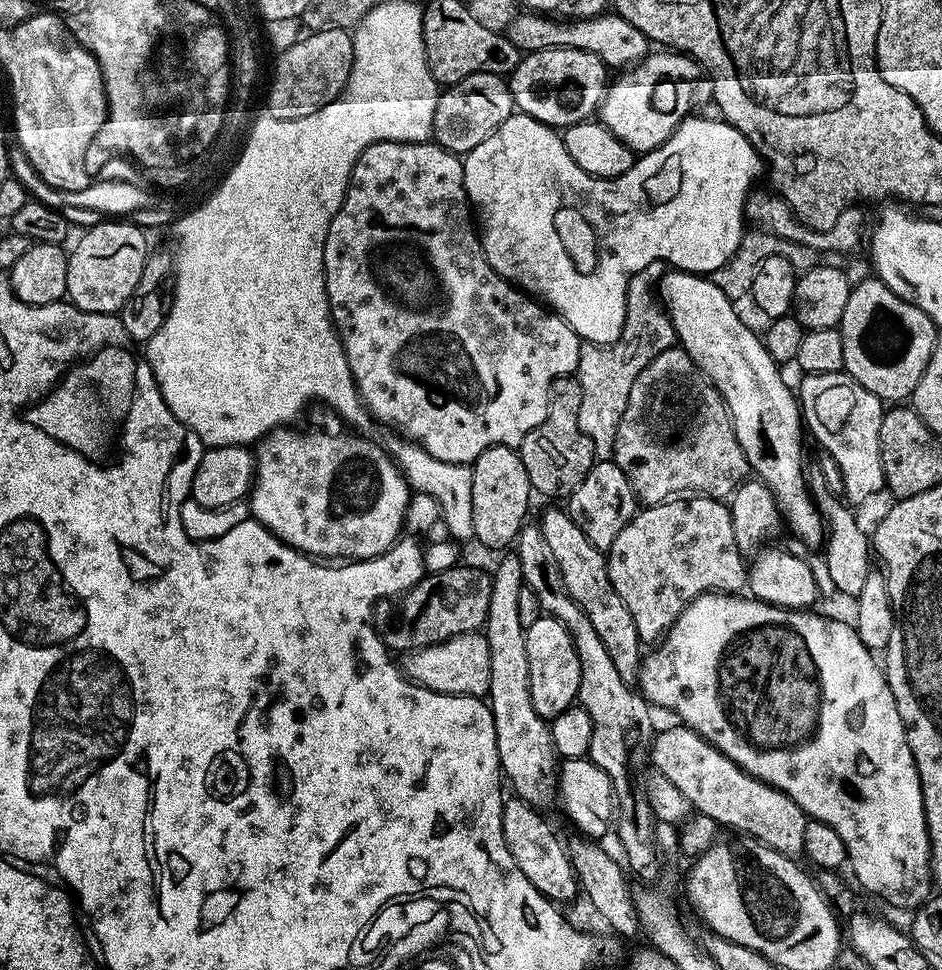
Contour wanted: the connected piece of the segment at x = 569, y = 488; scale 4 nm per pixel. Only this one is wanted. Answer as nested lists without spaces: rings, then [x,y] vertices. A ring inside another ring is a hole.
[[[568,392],[558,396],[551,401],[544,423],[526,434],[526,438],[518,445],[518,451],[532,487],[539,495],[541,492],[544,496],[567,498],[574,490],[578,490],[582,478],[586,478],[597,459],[595,446],[590,442],[590,438],[586,438],[574,415],[578,407],[577,397]]]

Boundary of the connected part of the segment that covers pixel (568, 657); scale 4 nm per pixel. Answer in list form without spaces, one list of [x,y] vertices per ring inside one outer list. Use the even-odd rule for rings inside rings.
[[[541,615],[538,622],[527,625],[524,629],[526,634],[526,658],[530,662],[530,698],[534,702],[534,710],[543,720],[552,721],[562,710],[573,707],[577,703],[576,695],[582,678],[582,666],[578,662],[578,650],[574,650],[572,635],[552,616]]]

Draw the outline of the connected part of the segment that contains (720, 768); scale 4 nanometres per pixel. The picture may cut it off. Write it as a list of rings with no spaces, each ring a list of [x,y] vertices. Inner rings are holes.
[[[675,726],[657,731],[652,741],[650,764],[653,769],[662,774],[691,802],[693,809],[701,816],[714,818],[717,825],[733,828],[733,833],[751,836],[754,840],[761,840],[766,846],[778,850],[778,854],[800,858],[804,856],[804,839],[806,826],[810,817],[803,812],[793,800],[782,790],[770,787],[766,782],[752,776],[746,770],[737,766],[722,750],[715,748],[706,738],[700,736],[693,728]]]

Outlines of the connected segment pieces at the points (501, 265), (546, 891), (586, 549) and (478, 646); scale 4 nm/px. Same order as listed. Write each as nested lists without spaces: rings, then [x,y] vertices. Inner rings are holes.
[[[517,111],[510,118],[506,118],[506,122],[502,122],[502,126],[498,126],[498,130],[494,130],[494,134],[490,138],[486,138],[486,142],[482,142],[478,146],[474,146],[472,152],[467,153],[463,157],[464,162],[464,185],[466,186],[466,194],[468,195],[468,203],[472,205],[473,209],[478,210],[478,231],[480,234],[480,242],[484,245],[484,253],[486,258],[490,262],[492,269],[500,275],[504,280],[511,280],[517,288],[528,293],[529,296],[543,302],[551,311],[555,312],[557,316],[564,319],[567,324],[571,326],[575,332],[581,338],[581,341],[595,344],[597,346],[603,346],[605,344],[613,344],[616,339],[622,334],[622,326],[624,325],[624,319],[626,318],[626,294],[628,293],[628,281],[632,279],[634,274],[638,274],[642,270],[646,270],[646,266],[657,262],[669,262],[673,260],[673,265],[678,266],[681,272],[690,272],[693,274],[711,274],[718,271],[718,269],[724,265],[727,265],[728,261],[740,248],[740,243],[743,240],[743,236],[746,231],[746,224],[744,224],[744,203],[748,200],[748,191],[752,188],[752,183],[760,176],[760,164],[762,168],[762,157],[754,150],[754,146],[744,137],[735,126],[729,124],[727,120],[723,118],[715,118],[716,120],[703,120],[700,114],[693,115],[691,118],[681,122],[676,127],[676,133],[665,142],[660,144],[653,152],[643,153],[633,163],[630,170],[626,170],[626,174],[615,177],[611,180],[602,180],[599,176],[591,176],[586,174],[586,170],[582,170],[582,166],[578,166],[578,162],[574,162],[574,158],[570,158],[570,154],[566,154],[566,146],[564,145],[563,135],[557,129],[548,127],[547,124],[538,122],[534,118],[530,118],[525,112]]]
[[[519,798],[505,799],[502,810],[502,832],[508,843],[518,870],[530,878],[530,882],[543,896],[553,902],[572,900],[578,896],[578,881],[568,858],[565,841],[556,837],[556,832],[544,821],[545,813]]]
[[[563,507],[546,509],[538,517],[538,523],[562,570],[562,582],[566,582],[566,590],[570,590],[570,598],[574,598],[574,602],[578,602],[578,606],[586,610],[590,623],[598,633],[598,638],[602,638],[602,643],[606,645],[606,651],[610,654],[618,674],[621,675],[622,682],[635,685],[640,679],[642,641],[634,626],[630,610],[626,610],[626,602],[618,598],[618,590],[614,590],[610,582],[605,553],[599,552],[594,542],[590,542],[590,538],[582,534],[580,527],[574,523]]]
[[[479,631],[463,632],[449,640],[407,653],[402,668],[413,684],[451,696],[483,697],[490,686],[490,646]]]

